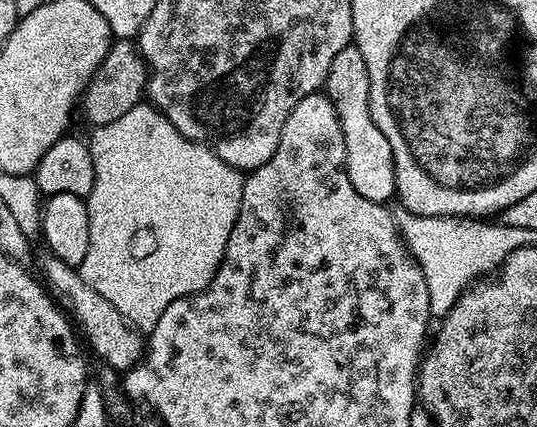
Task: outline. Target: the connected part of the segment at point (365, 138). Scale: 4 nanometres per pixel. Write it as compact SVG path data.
M354 43L347 44L345 50L333 58L325 94L333 102L341 122L341 134L345 138L345 166L349 182L353 182L353 190L357 190L361 198L386 205L387 199L395 196L393 146L389 146L389 138L381 134L377 122L373 120L369 104L369 70L365 66L365 58L361 58L361 50Z

